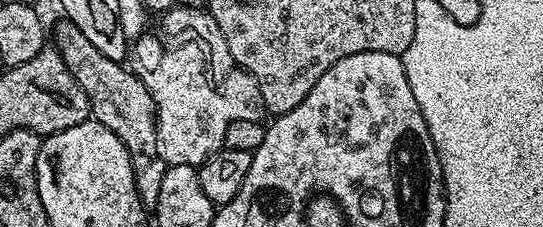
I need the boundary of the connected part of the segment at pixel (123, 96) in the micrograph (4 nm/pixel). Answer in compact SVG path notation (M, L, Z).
M65 17L59 20L52 27L52 46L60 53L64 65L68 65L72 77L76 77L80 89L84 89L92 118L112 129L112 133L116 133L116 137L120 137L128 149L136 193L142 206L152 209L156 205L156 197L160 197L160 185L164 182L168 166L158 155L158 120L152 97L133 70L127 69L119 60L104 57L104 53L100 53L100 49L96 49L96 45L92 45L92 41L88 41L80 29L76 29L72 20Z

